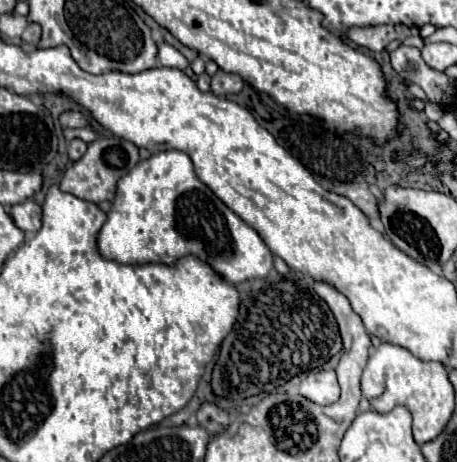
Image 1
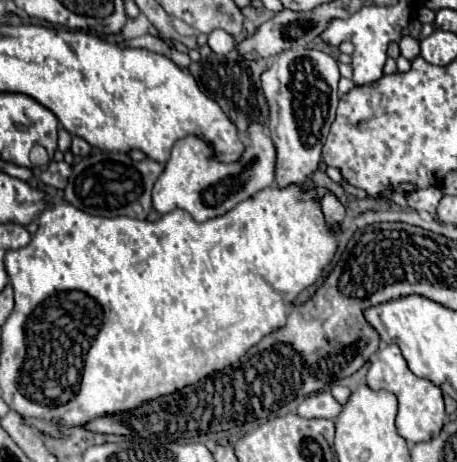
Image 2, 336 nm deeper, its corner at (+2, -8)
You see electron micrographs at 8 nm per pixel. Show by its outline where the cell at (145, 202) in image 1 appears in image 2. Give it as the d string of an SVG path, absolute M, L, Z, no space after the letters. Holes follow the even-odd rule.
M252 124L252 128L248 130L248 136L250 136L250 146L246 148L244 156L236 164L220 164L220 162L212 160L212 150L200 138L186 136L186 138L178 140L172 148L170 160L164 166L164 172L158 176L158 180L152 188L152 208L160 214L168 214L176 208L182 208L196 222L206 222L210 218L218 218L218 216L230 212L242 200L254 196L256 192L260 192L268 186L272 186L274 184L274 160L276 160L276 150L272 148L272 140L270 140L268 132L264 128L260 128L260 124Z

